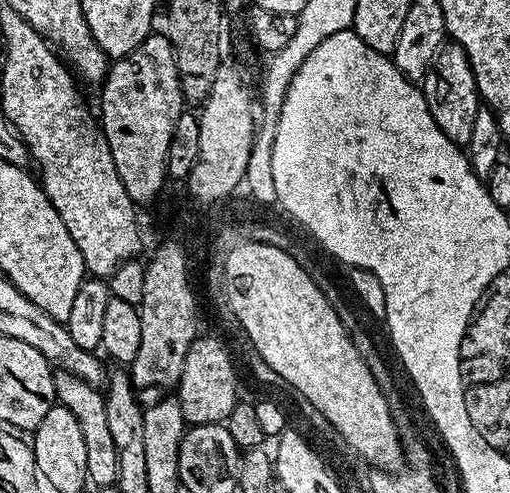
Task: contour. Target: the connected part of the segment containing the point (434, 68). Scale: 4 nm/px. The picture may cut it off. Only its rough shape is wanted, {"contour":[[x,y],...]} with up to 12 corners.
{"contour":[[446,44],[423,76],[434,124],[467,147],[482,103],[470,60]]}

